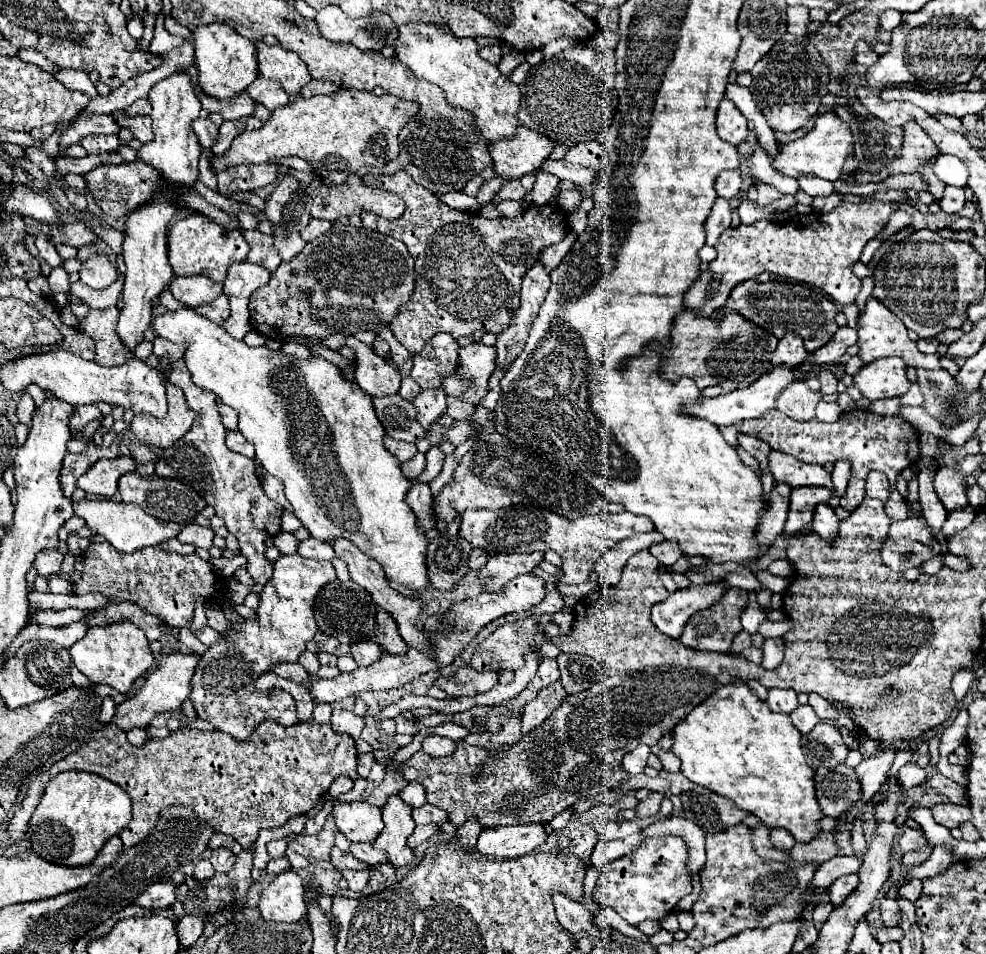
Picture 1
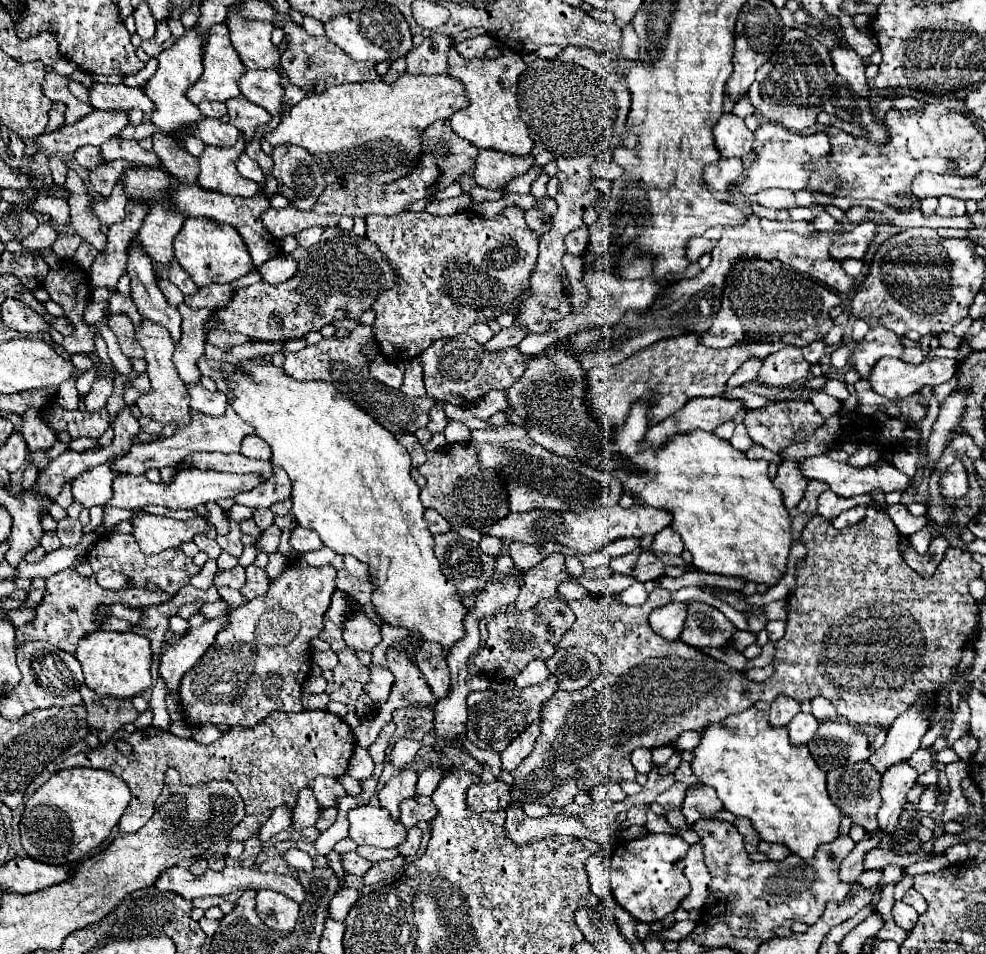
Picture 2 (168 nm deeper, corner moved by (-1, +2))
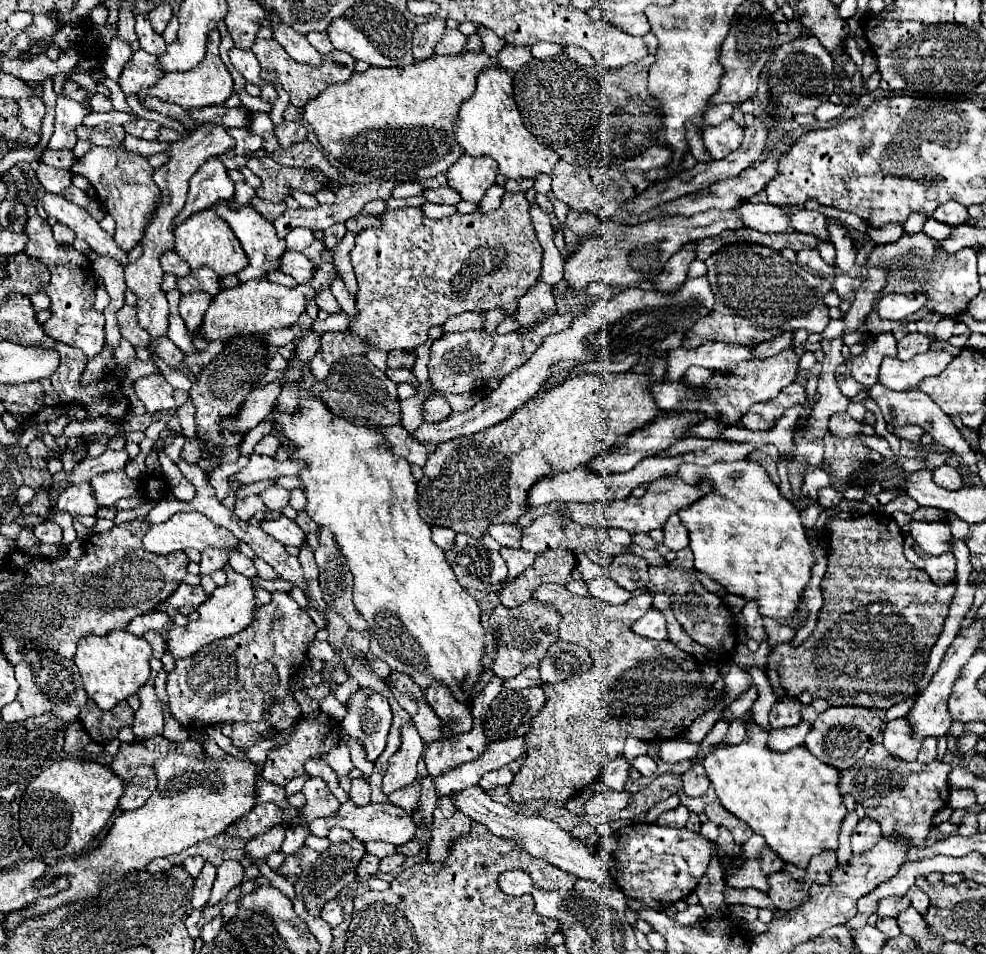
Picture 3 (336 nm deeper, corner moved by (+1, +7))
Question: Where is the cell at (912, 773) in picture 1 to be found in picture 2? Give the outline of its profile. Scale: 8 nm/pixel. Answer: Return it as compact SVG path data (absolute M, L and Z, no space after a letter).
M920 747L920 749L910 757L910 765L912 765L918 773L926 773L926 771L934 765L934 755L932 755L932 751Z

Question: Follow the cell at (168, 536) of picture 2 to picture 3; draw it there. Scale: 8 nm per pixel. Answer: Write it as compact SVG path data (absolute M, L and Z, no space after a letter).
M178 512L174 514L170 520L150 526L150 530L146 532L146 536L142 538L142 544L148 552L156 552L156 554L168 554L174 550L186 550L186 548L196 548L198 552L202 552L208 546L214 548L236 548L238 538L232 536L232 532L216 526L210 518L206 518L200 512Z

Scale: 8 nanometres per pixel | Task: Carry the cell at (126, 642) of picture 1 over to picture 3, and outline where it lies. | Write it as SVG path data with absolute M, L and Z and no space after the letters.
M112 630L106 636L86 634L78 642L74 662L80 670L80 676L84 680L84 690L88 692L88 696L102 710L112 710L118 702L136 694L138 688L142 688L148 682L150 658L152 658L152 648L144 638L128 634L126 630Z

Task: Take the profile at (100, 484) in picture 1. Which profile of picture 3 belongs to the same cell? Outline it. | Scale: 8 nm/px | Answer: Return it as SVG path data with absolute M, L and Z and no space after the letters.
M84 482L84 484L68 486L60 494L60 498L56 502L56 508L70 512L74 518L78 518L82 514L94 516L96 510L98 510L98 502L96 502L96 498L92 494L92 484Z

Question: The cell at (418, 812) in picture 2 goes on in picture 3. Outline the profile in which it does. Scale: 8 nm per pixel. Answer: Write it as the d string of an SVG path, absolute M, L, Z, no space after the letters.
M412 782L408 786L404 786L402 790L396 790L396 794L390 794L388 800L400 808L404 808L408 814L414 814L418 802L420 802L420 794L422 794L422 788L420 788L420 782Z

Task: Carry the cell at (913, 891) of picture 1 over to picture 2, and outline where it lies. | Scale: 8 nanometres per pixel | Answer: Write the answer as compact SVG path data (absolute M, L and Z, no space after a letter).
M910 889L908 893L906 893L906 897L902 899L902 901L906 901L910 907L914 907L920 915L928 909L928 903L926 903L926 899L916 891L916 889Z

